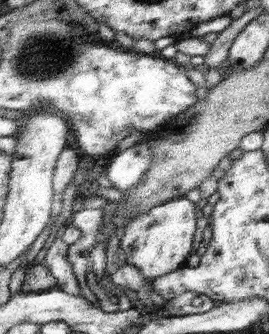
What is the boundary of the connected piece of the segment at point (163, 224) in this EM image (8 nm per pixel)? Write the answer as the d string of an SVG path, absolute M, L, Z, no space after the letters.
M178 197L169 203L154 207L149 213L127 220L123 226L120 247L127 263L139 268L145 279L157 279L169 275L187 260L193 250L193 234L197 212L195 204L186 197Z

